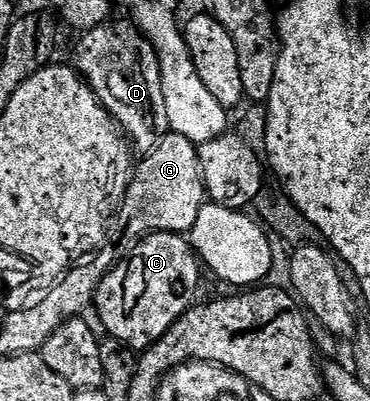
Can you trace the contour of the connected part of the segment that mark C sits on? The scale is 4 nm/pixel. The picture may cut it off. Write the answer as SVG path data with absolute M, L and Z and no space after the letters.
M151 231L145 239L139 241L130 254L119 258L114 268L100 281L100 285L94 294L93 310L98 310L98 319L102 322L105 334L112 339L119 339L124 345L128 345L134 352L141 353L151 347L185 311L192 306L194 294L198 291L198 282L202 279L203 268L200 260L194 254L189 238L177 231Z

